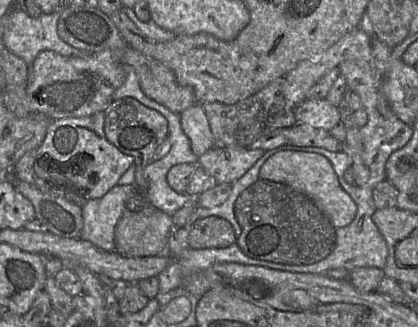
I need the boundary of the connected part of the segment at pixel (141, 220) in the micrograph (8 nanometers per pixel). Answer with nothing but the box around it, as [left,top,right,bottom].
[115,201,172,258]

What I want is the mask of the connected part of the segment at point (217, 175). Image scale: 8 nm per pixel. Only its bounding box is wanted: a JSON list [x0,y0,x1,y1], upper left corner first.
[198,147,266,184]

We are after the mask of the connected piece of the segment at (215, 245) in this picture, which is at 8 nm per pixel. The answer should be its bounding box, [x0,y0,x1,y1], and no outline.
[188,216,236,249]

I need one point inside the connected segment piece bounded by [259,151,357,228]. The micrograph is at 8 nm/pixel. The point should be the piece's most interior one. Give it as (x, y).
(311, 174)

